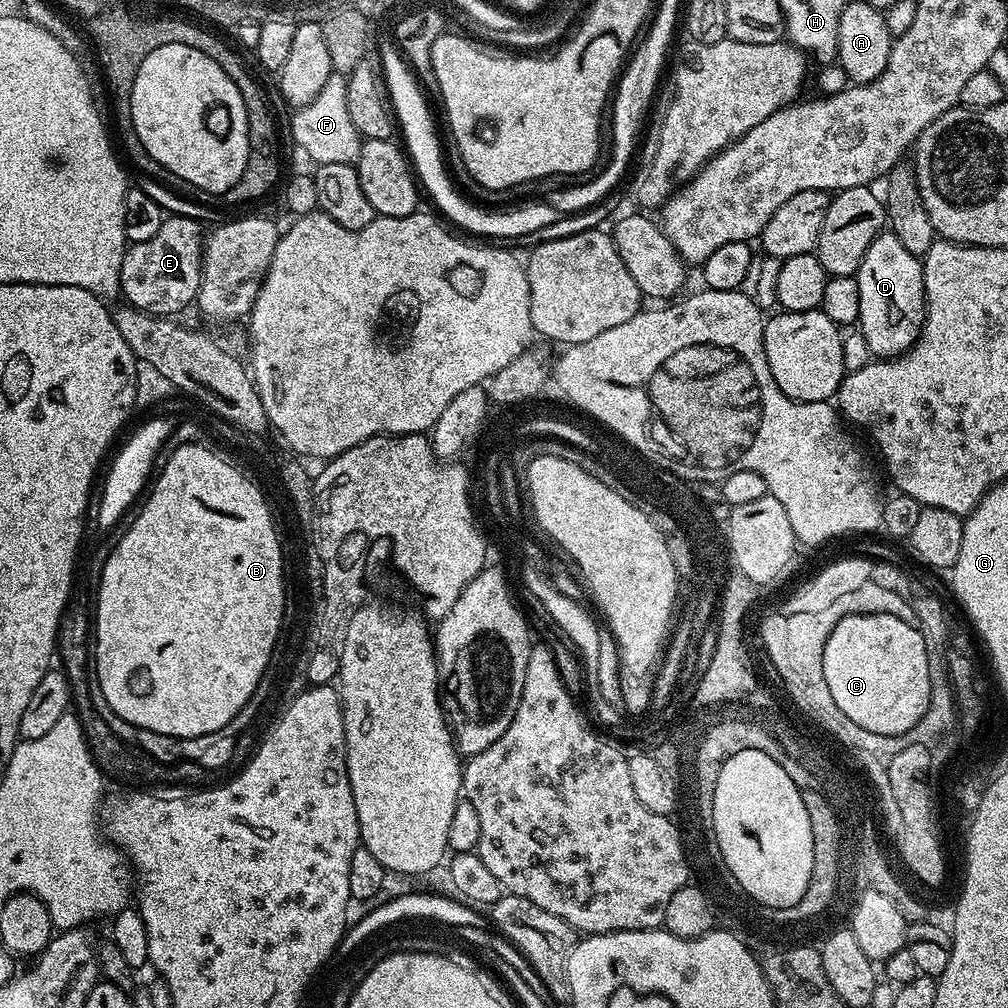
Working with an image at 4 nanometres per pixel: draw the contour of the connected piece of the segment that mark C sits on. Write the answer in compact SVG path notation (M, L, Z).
M874 613L872 615L854 615L842 618L838 626L830 634L822 654L822 670L826 685L829 686L830 695L838 704L838 710L846 714L846 718L856 722L863 730L873 731L874 734L898 734L908 723L917 723L927 712L928 700L931 698L931 678L928 676L926 642L923 641L921 629L915 623L901 620L890 614Z

